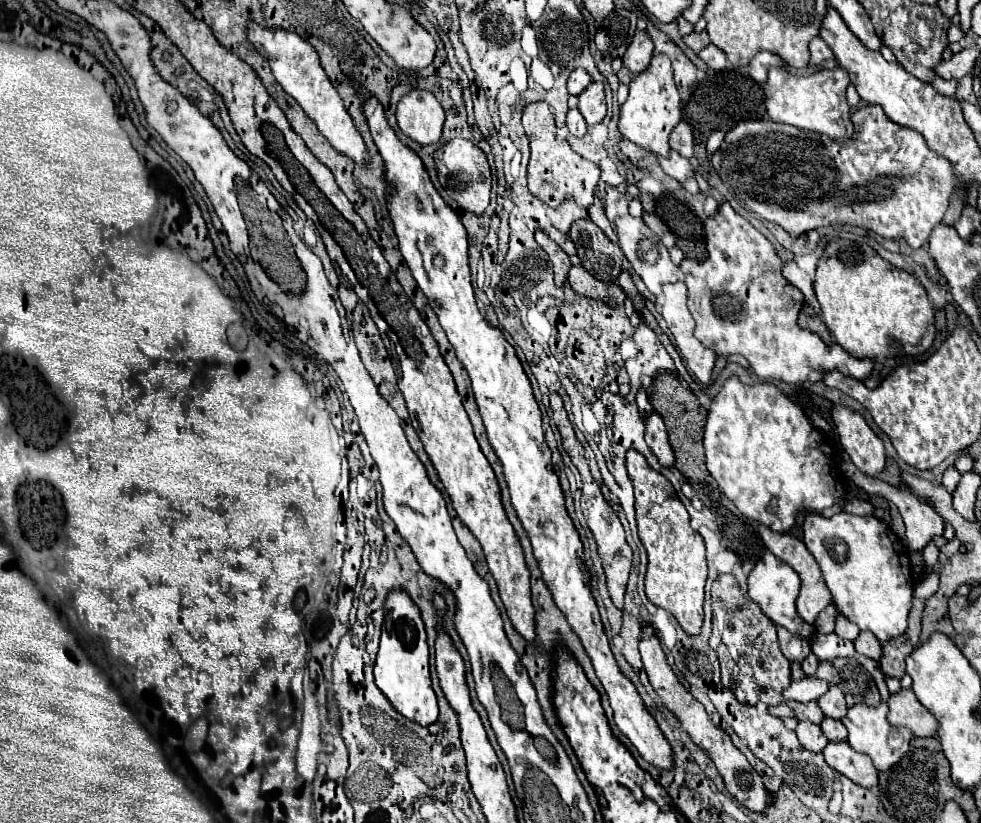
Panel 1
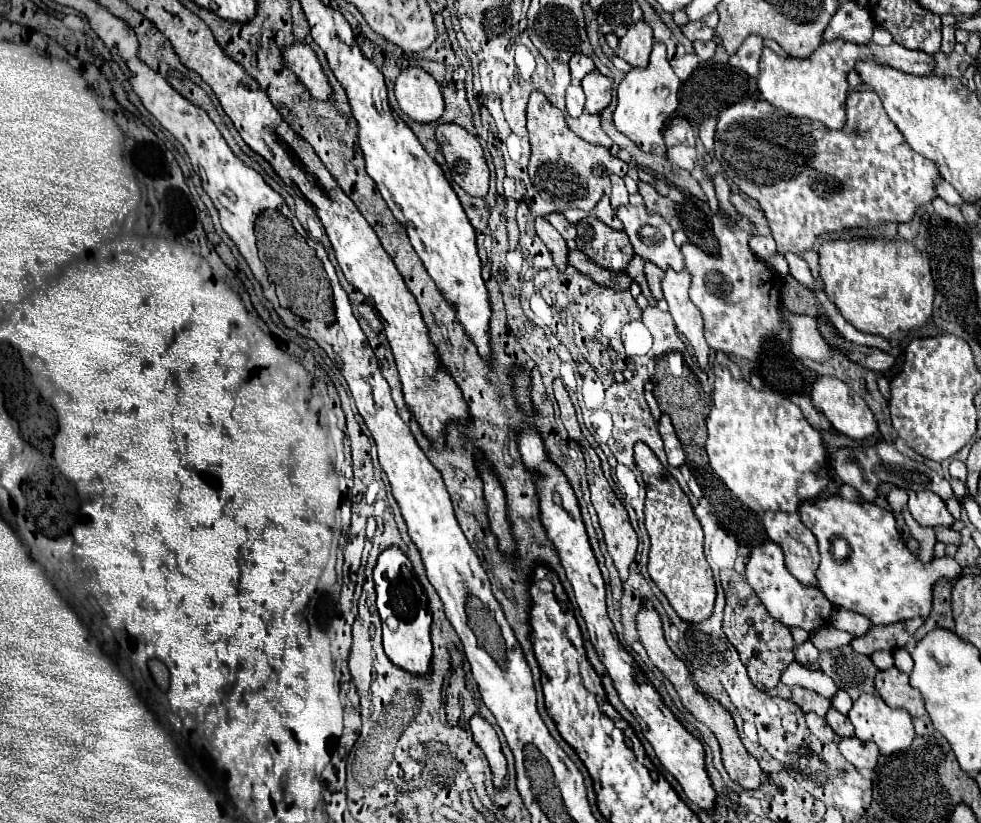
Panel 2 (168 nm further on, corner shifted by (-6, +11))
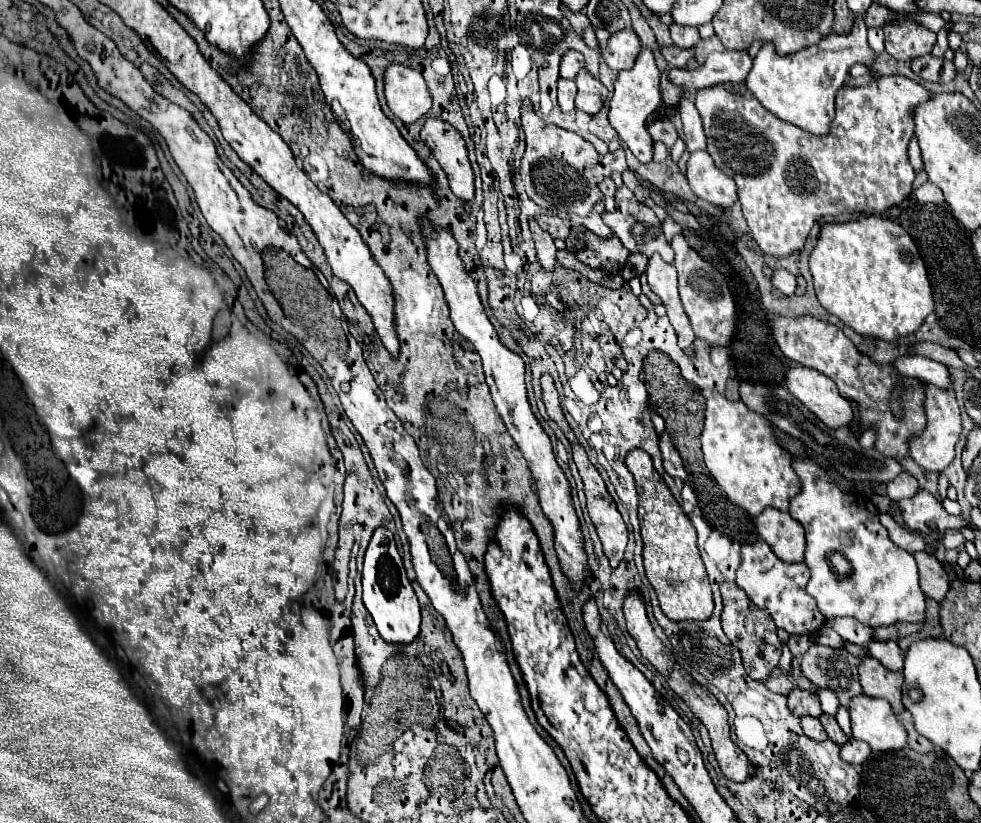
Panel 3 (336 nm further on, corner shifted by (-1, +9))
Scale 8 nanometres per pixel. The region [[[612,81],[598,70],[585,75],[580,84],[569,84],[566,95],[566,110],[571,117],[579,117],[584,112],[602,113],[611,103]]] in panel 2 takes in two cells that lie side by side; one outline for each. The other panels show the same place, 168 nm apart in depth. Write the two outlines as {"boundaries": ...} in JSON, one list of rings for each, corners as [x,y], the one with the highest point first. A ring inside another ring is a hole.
{"boundaries":[[[[600,71],[585,75],[580,85],[586,95],[585,112],[599,115],[611,103],[612,81]]],[[[569,84],[566,95],[566,110],[571,117],[579,117],[585,112],[586,95],[582,91],[582,85]]]]}

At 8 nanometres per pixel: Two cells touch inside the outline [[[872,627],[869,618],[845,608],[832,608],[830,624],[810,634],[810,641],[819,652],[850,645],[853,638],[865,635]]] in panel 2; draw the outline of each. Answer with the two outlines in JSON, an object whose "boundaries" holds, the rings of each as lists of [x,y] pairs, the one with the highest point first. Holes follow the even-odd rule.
{"boundaries":[[[[838,607],[832,608],[830,624],[840,629],[840,631],[847,631],[847,633],[853,634],[854,638],[865,635],[865,632],[872,627],[869,618],[864,617],[864,615]]],[[[831,624],[821,627],[814,634],[810,634],[810,641],[819,652],[850,645],[853,638],[853,634],[840,631]]]]}

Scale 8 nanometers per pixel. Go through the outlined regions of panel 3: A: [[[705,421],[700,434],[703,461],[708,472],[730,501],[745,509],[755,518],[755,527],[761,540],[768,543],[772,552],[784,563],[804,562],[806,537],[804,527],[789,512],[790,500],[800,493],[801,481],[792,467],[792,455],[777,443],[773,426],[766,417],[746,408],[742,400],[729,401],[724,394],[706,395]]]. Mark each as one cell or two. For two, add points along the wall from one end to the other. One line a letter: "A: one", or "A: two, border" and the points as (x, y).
A: two, border (788, 512), (767, 506), (754, 517)

